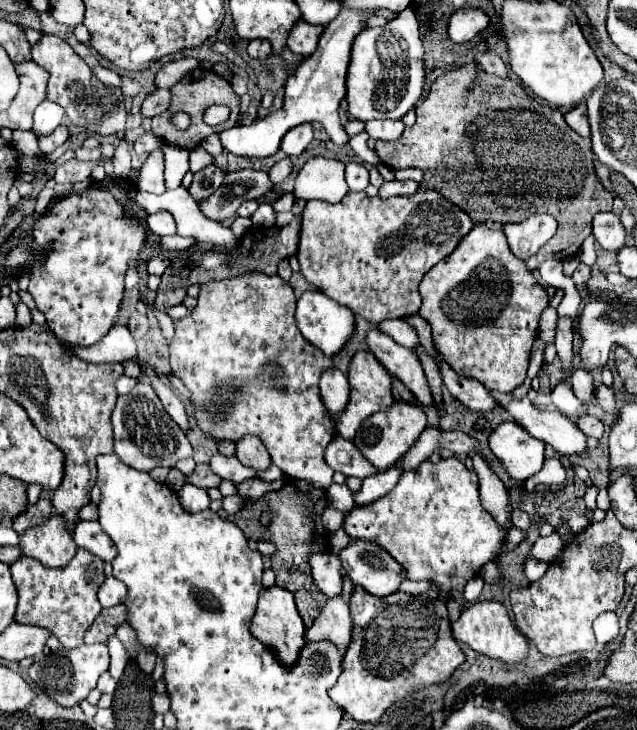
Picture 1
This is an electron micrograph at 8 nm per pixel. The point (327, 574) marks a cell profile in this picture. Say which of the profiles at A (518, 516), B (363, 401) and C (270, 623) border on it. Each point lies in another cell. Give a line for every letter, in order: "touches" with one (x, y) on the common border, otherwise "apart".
A: apart
B: apart
C: apart

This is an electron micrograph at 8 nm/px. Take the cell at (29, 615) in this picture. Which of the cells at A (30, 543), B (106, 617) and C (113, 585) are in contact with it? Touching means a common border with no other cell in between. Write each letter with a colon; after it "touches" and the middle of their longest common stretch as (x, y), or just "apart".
A: touches (51, 567)
B: touches (90, 624)
C: touches (98, 590)

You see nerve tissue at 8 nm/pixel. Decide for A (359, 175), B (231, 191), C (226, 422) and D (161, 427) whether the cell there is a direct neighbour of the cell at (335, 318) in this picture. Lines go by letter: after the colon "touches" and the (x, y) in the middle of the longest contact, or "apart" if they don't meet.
A: apart
B: apart
C: touches (302, 334)
D: apart

